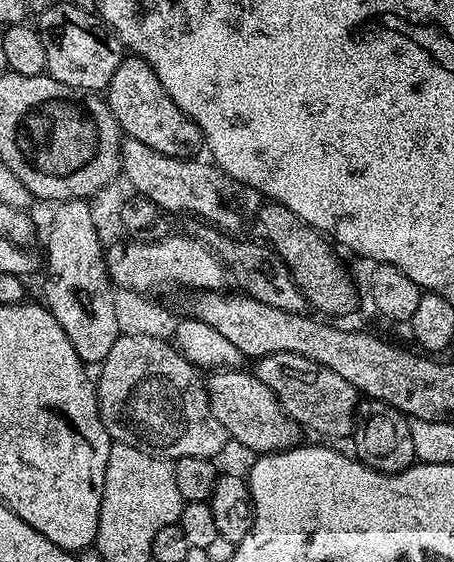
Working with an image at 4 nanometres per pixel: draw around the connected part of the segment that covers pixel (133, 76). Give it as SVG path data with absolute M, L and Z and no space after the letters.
M124 54L121 65L117 65L117 73L113 73L113 81L109 81L105 92L107 108L117 117L120 129L129 139L141 141L141 145L149 145L149 149L157 149L157 153L165 153L165 157L178 159L194 159L204 150L203 134L196 123L165 93L165 85L157 81L157 73L139 55Z

